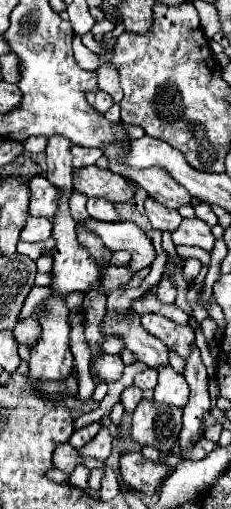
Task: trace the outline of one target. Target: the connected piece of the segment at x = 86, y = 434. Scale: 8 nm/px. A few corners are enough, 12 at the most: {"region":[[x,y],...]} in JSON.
{"region":[[100,423],[74,431],[70,445],[84,447],[98,431]]}

